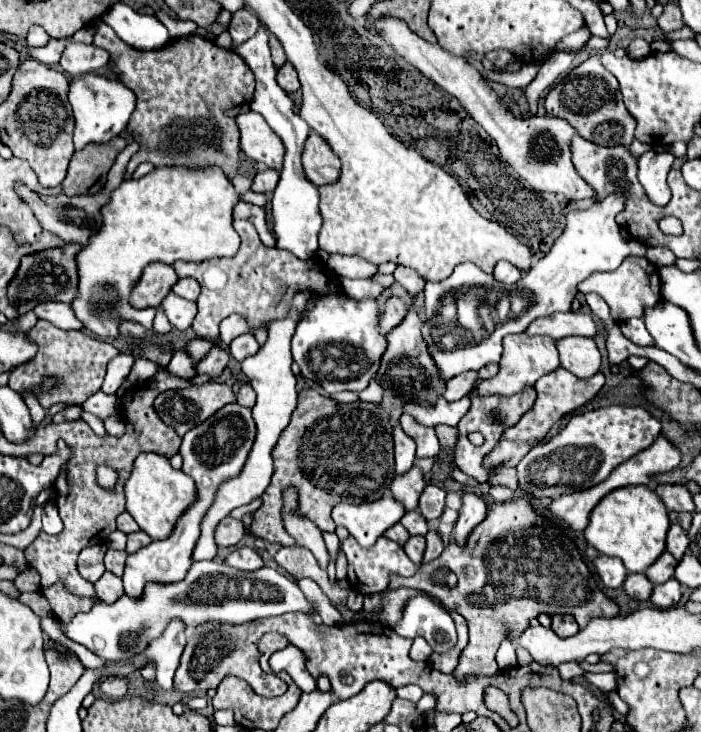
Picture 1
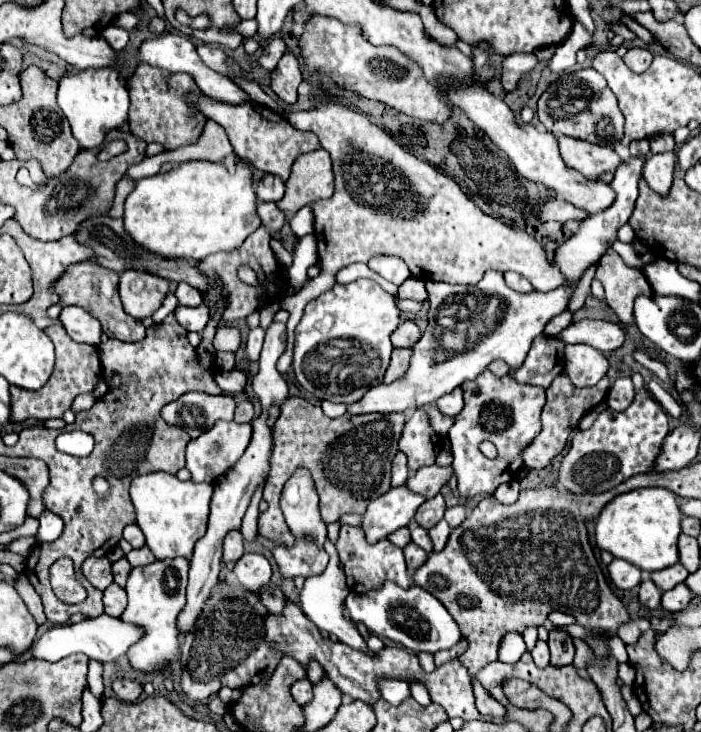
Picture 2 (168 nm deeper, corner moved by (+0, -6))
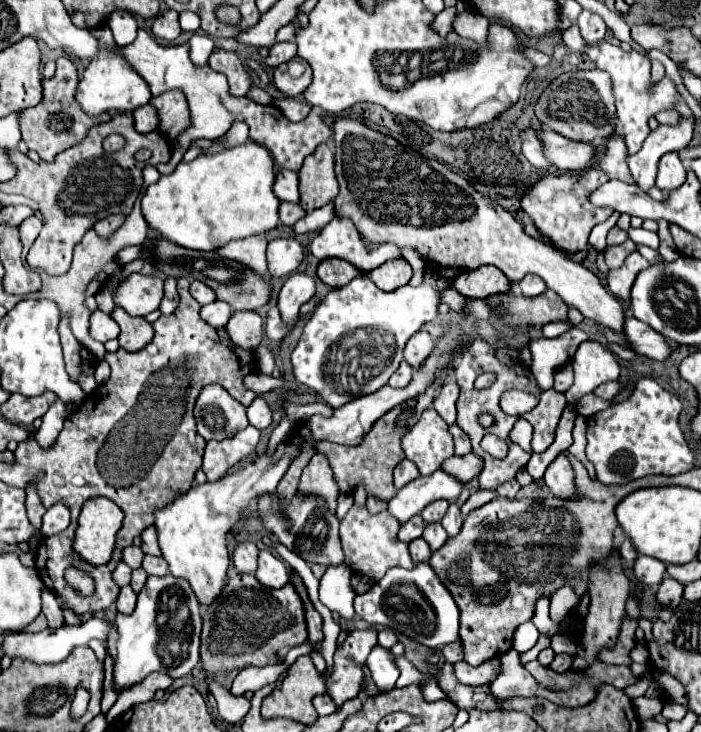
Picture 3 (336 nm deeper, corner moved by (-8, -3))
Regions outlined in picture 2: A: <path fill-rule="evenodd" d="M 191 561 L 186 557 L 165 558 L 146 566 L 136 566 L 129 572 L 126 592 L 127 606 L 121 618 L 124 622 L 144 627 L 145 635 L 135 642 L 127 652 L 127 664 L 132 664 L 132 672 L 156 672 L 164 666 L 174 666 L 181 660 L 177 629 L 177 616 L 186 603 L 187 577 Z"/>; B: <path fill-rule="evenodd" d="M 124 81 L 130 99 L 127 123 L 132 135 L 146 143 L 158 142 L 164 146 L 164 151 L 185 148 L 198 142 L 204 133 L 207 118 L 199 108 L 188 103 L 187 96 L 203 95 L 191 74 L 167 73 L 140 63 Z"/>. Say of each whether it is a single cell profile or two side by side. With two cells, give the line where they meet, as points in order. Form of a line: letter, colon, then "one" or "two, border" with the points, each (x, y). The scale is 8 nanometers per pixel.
A: one
B: one

